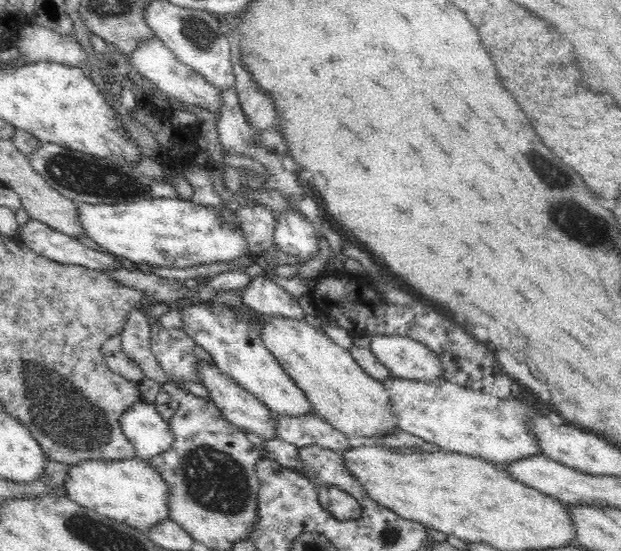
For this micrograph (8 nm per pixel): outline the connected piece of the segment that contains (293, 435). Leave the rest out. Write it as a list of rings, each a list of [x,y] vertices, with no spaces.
[[[315,411],[297,416],[274,414],[273,418],[276,436],[298,448],[316,445],[340,453],[352,449],[347,436]]]

